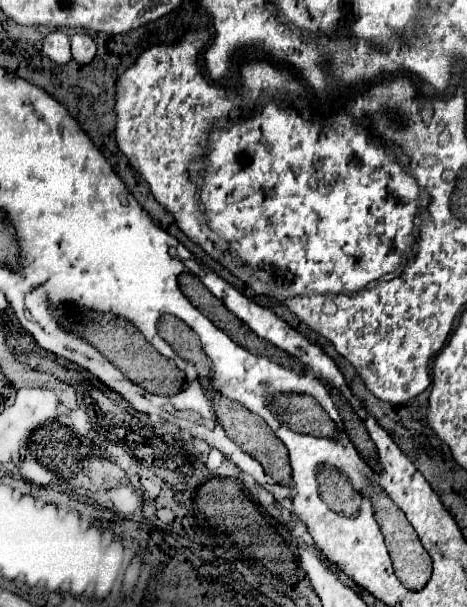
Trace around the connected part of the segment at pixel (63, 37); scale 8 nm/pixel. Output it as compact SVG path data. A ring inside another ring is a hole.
M53 30L43 40L43 52L55 64L67 64L71 60L71 46L69 36L63 30Z

